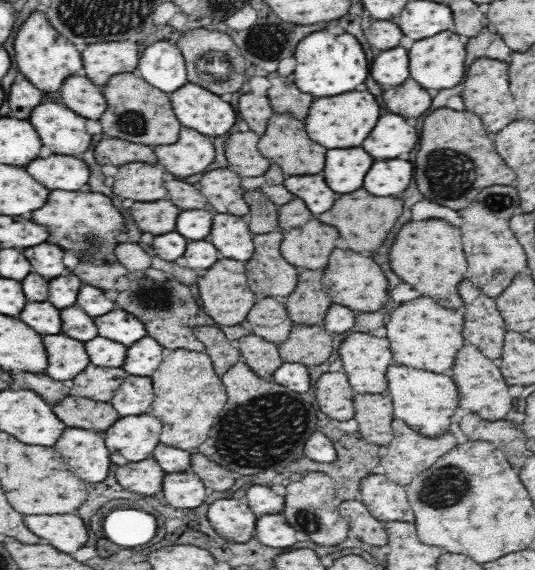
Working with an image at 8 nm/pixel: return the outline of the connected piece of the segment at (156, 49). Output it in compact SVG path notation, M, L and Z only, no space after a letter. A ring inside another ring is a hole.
M166 41L148 45L141 53L138 71L148 84L162 92L174 92L187 82L183 53Z

